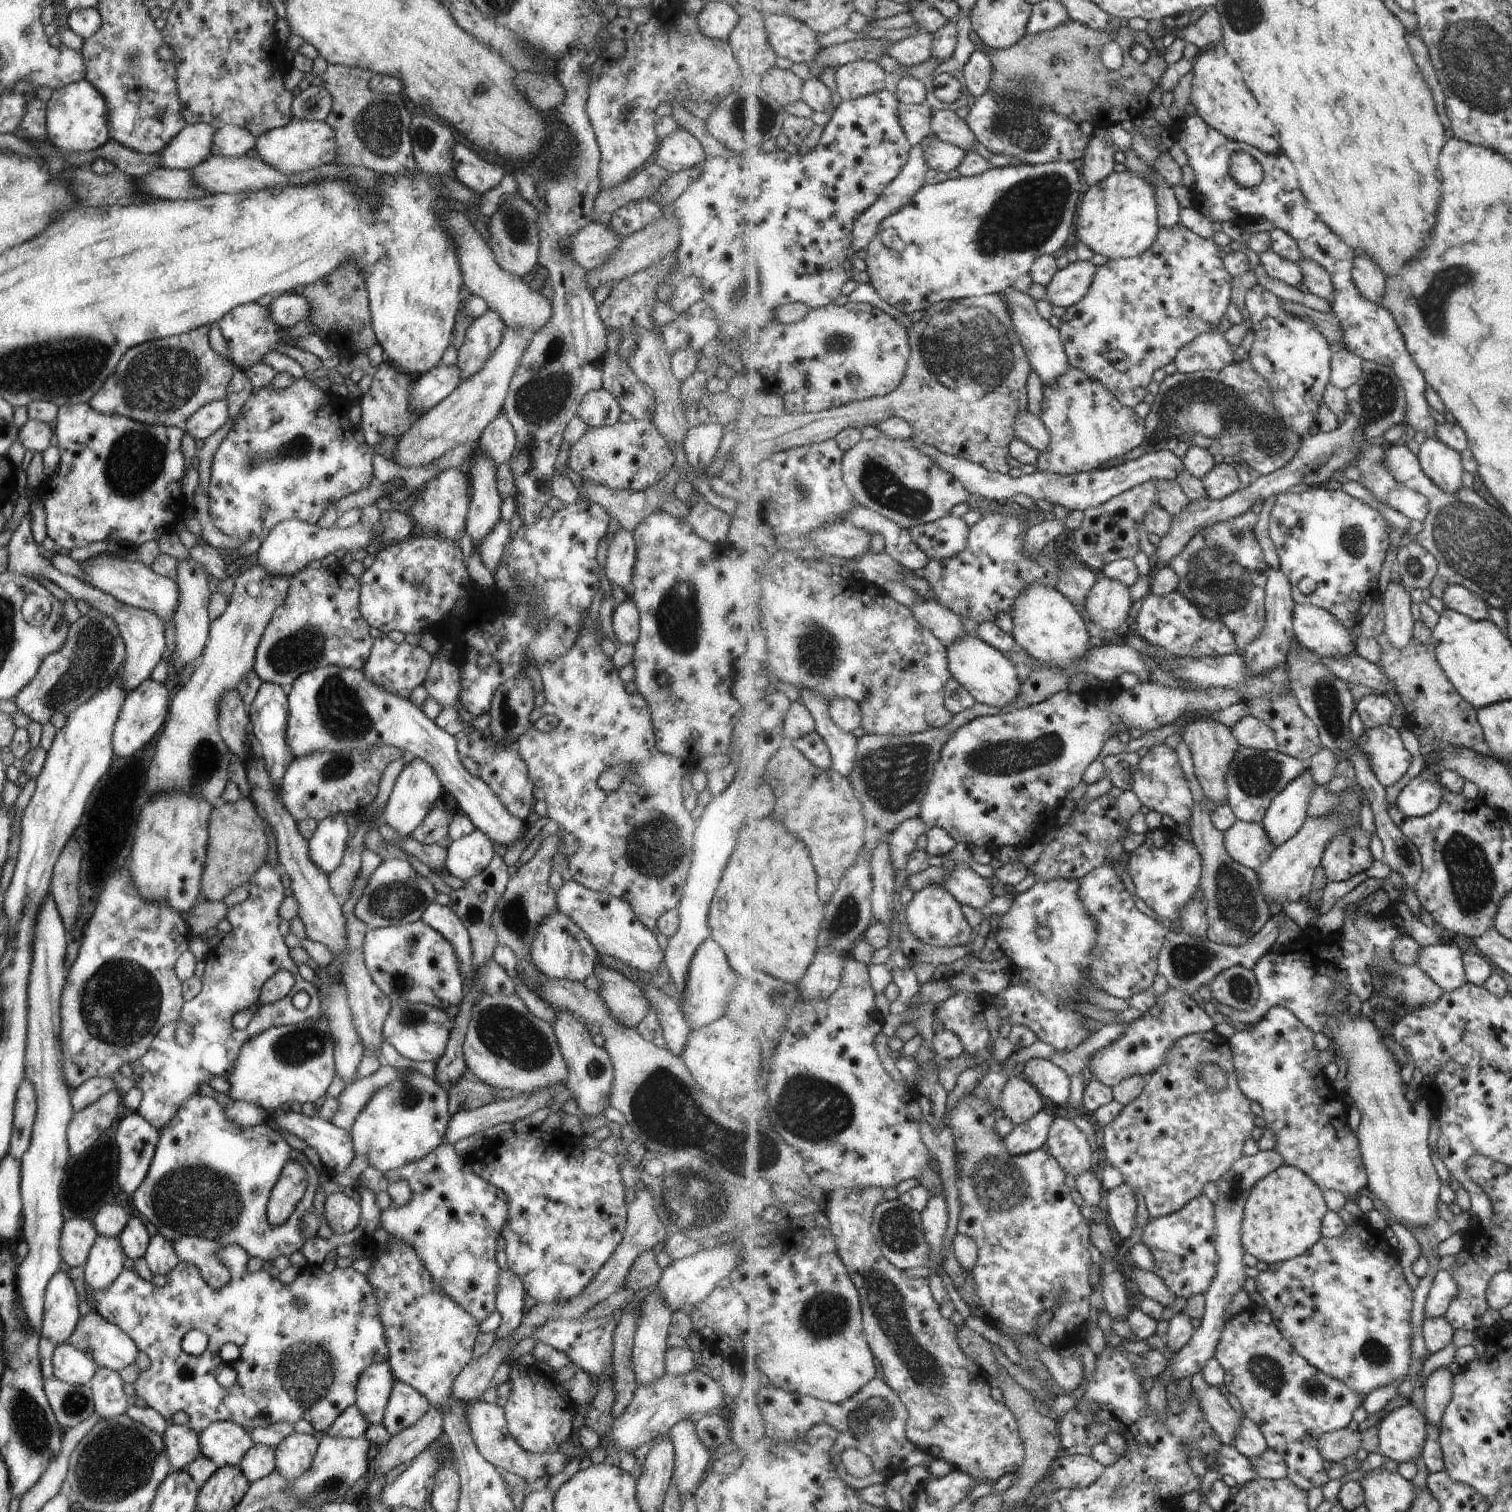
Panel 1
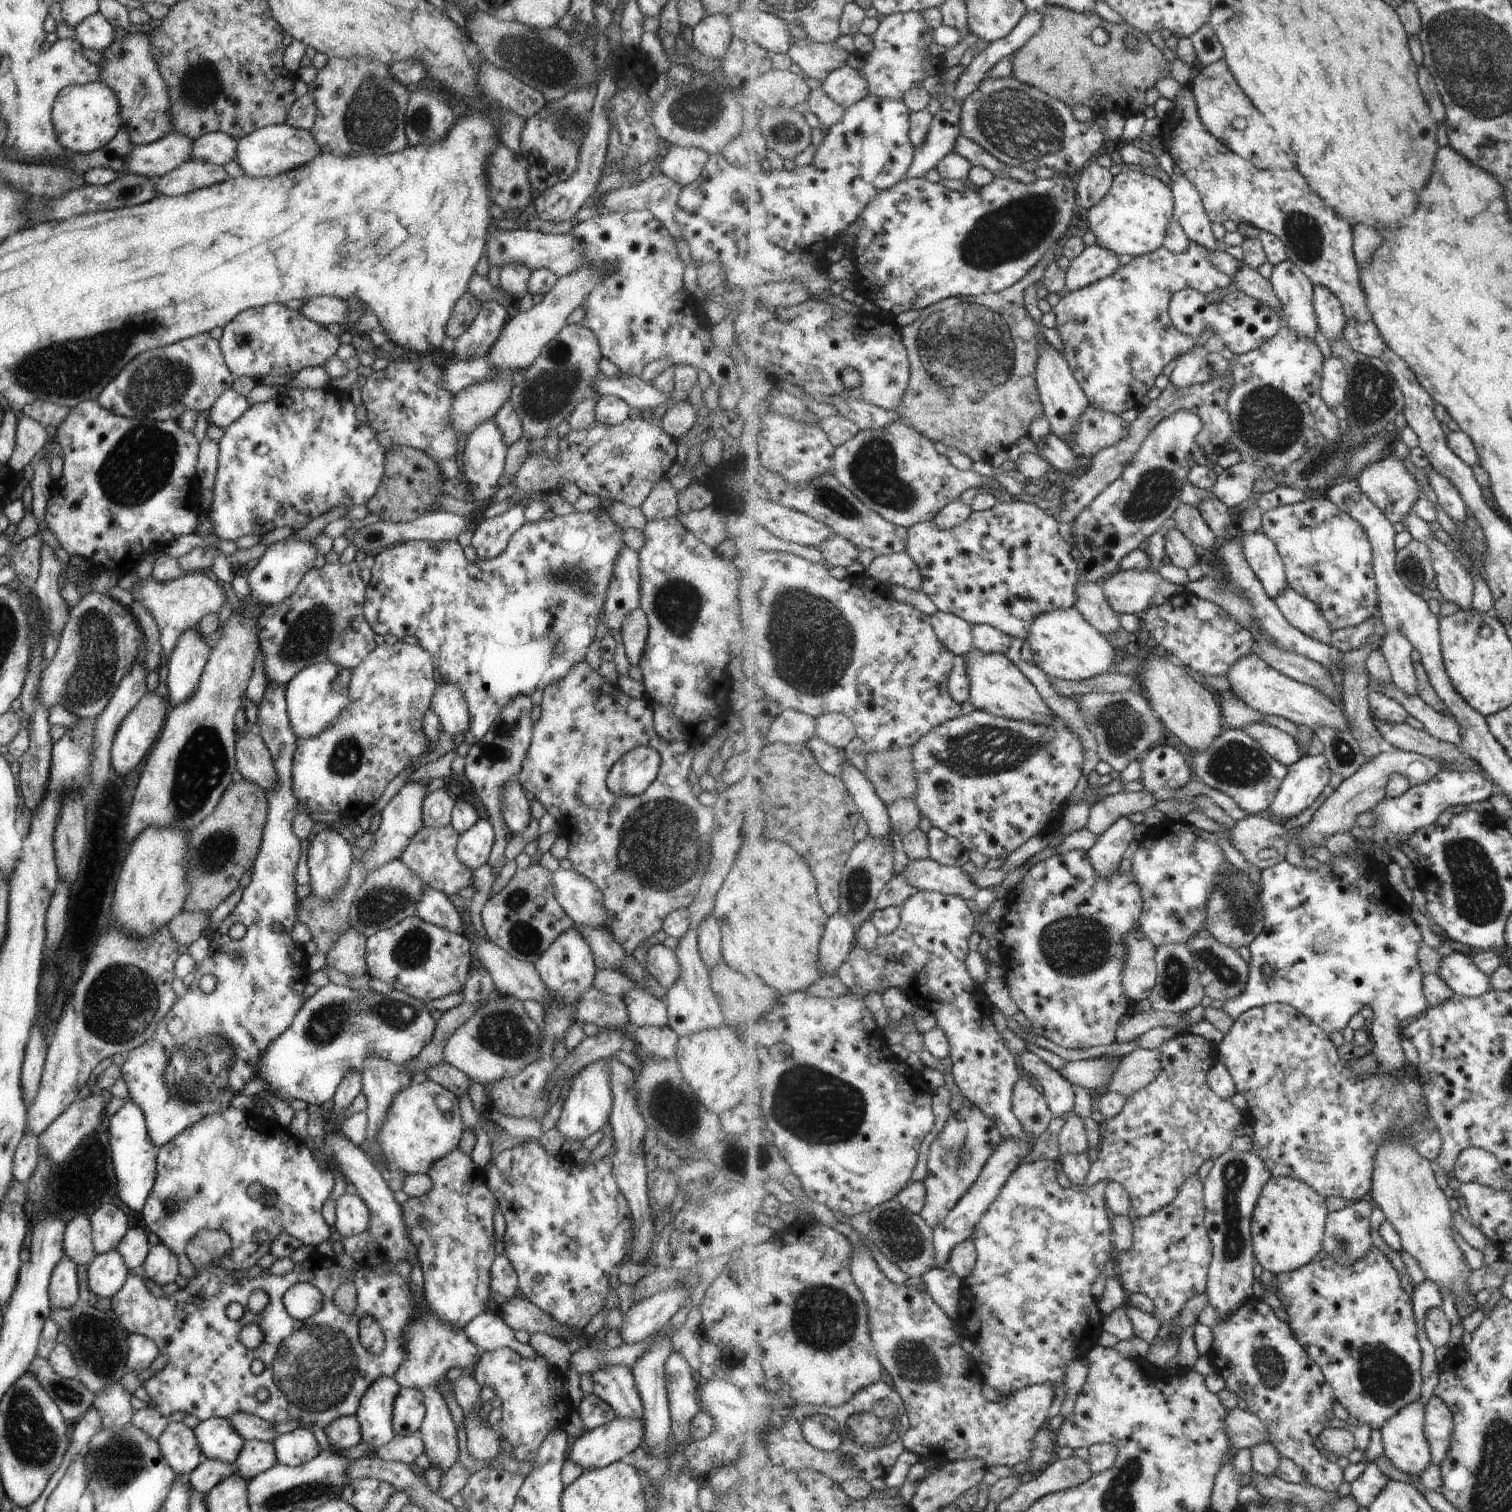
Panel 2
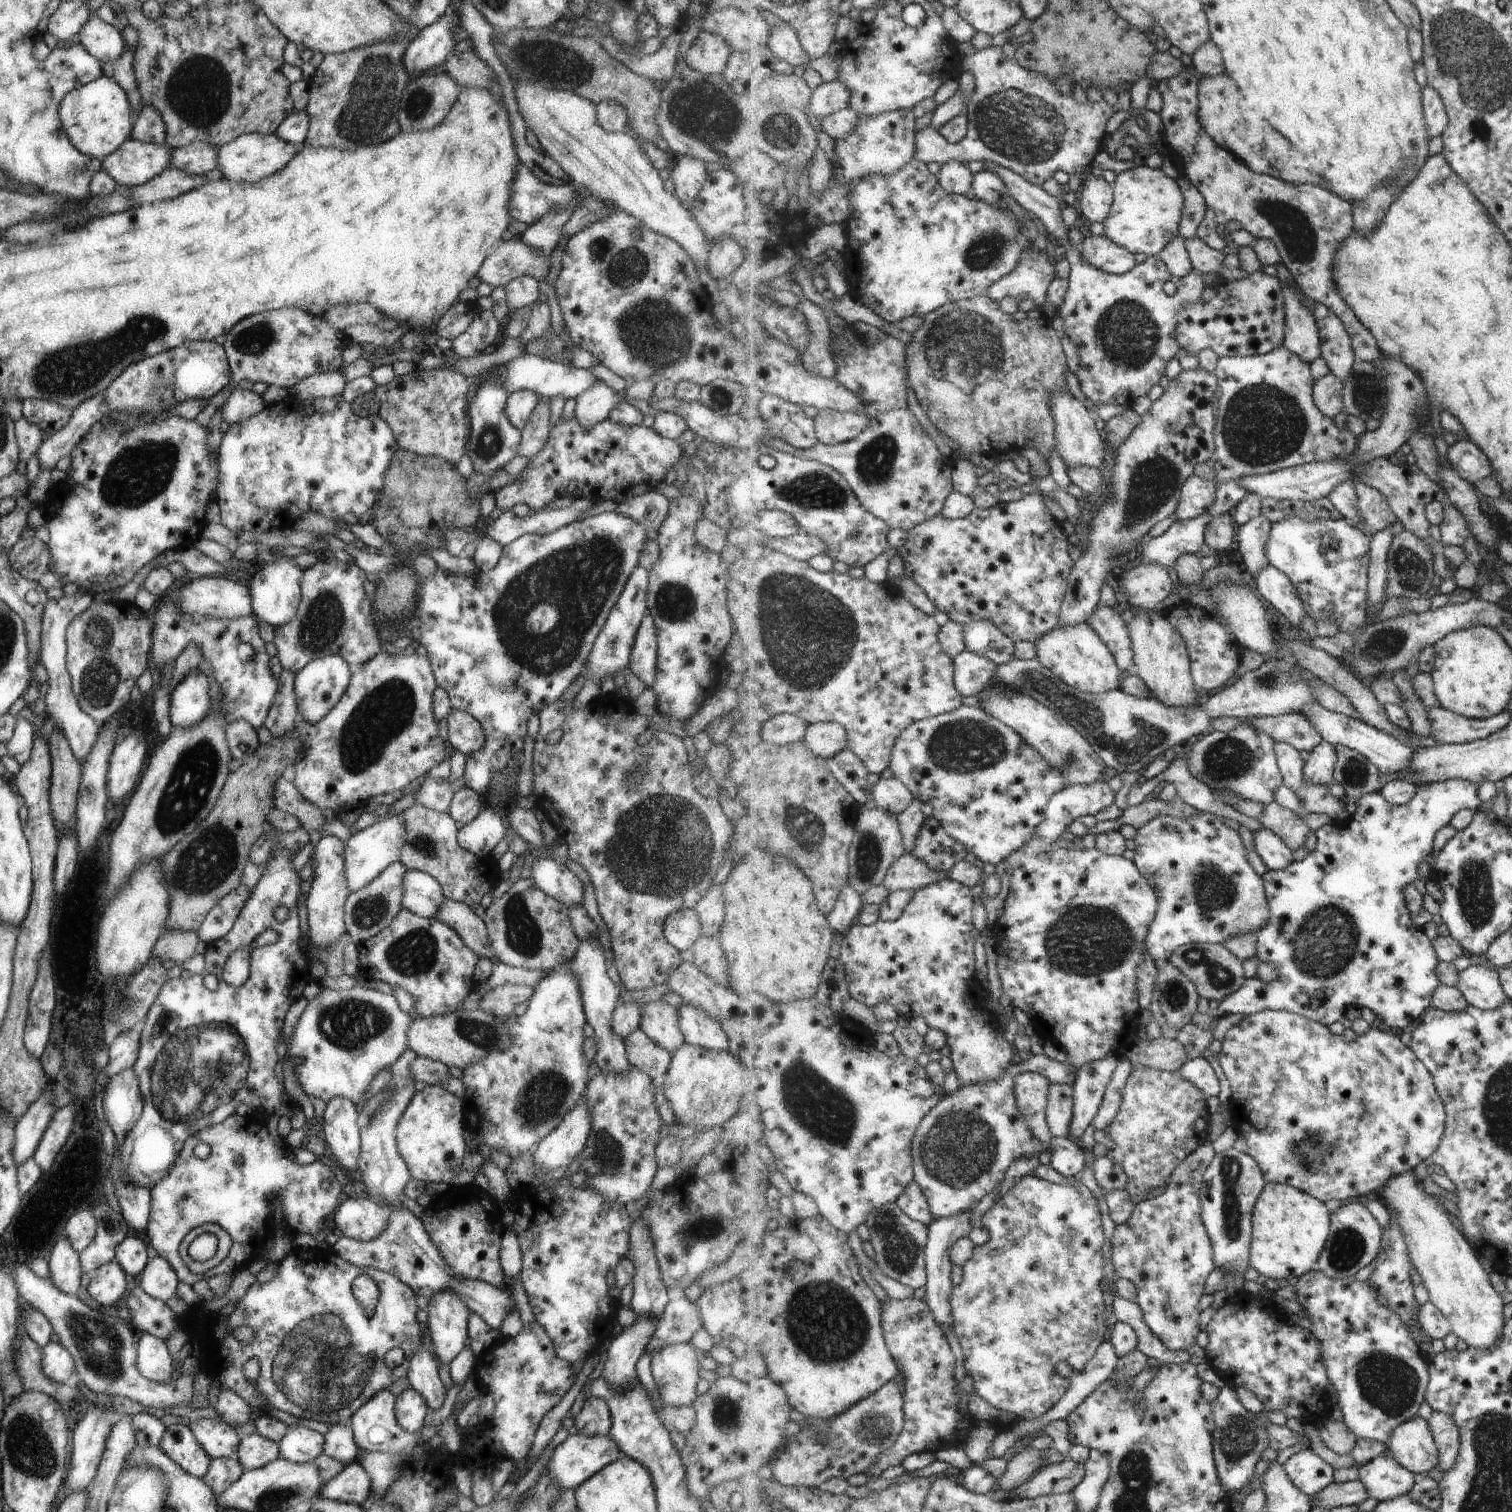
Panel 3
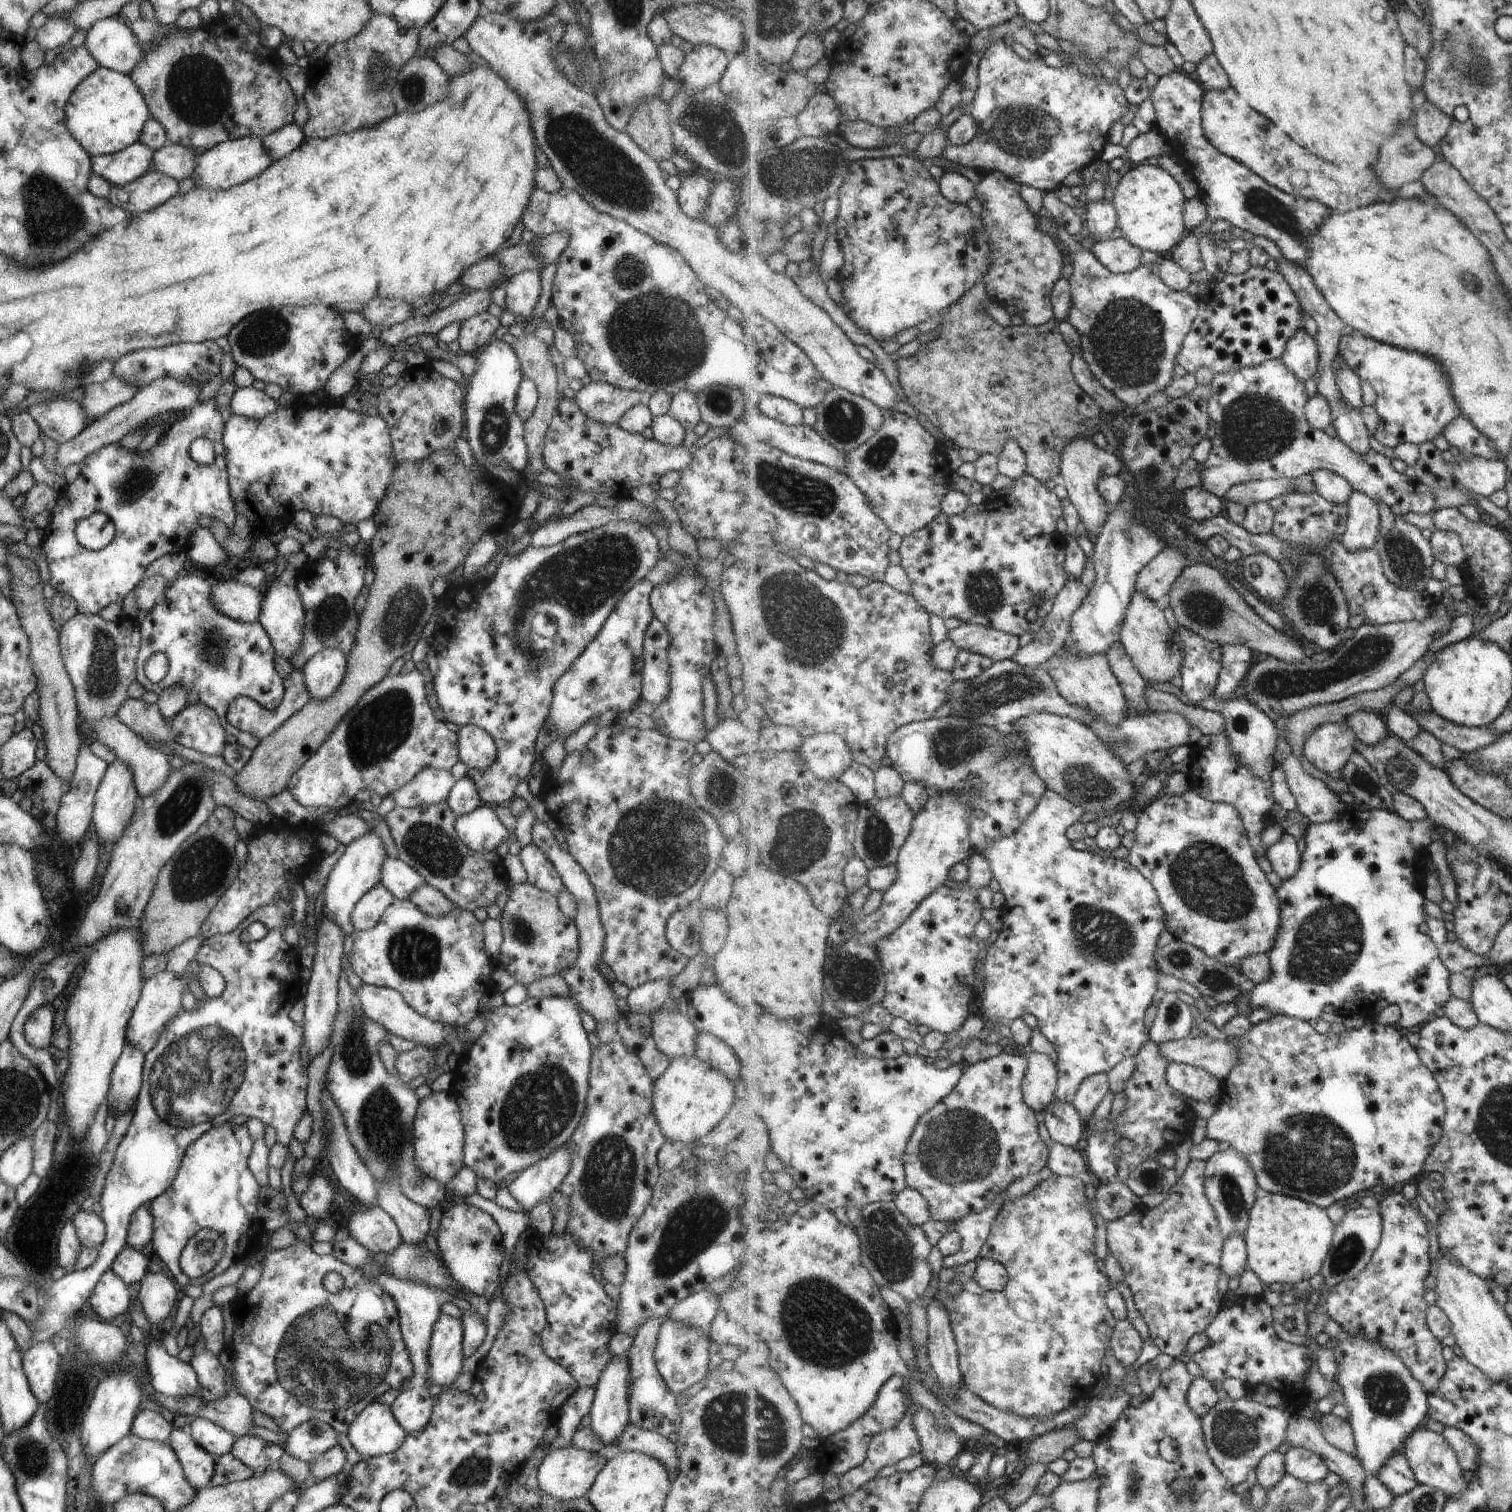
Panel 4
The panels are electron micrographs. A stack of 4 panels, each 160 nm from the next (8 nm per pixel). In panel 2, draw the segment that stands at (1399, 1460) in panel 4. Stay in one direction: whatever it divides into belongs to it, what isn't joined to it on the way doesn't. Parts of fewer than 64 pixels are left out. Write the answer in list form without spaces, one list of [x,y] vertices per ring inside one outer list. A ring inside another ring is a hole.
[[[1368,1462],[1360,1477],[1350,1483],[1350,1492],[1359,1506],[1368,1508],[1389,1481],[1376,1463]]]

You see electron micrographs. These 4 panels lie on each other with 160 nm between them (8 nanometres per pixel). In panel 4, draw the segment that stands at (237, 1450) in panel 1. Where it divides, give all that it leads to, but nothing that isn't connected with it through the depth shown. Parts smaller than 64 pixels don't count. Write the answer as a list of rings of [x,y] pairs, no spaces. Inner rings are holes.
[[[195,1417],[186,1424],[186,1427],[193,1442],[214,1458],[230,1452],[234,1436],[210,1420]]]

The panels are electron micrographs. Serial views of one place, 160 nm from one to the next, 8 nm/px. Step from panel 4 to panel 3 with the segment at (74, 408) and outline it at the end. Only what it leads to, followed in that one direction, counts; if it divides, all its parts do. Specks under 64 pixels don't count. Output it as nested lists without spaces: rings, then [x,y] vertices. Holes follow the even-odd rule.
[[[27,398],[21,401],[21,415],[27,422],[37,425],[41,430],[57,432],[67,424],[72,413],[71,408],[59,404]]]

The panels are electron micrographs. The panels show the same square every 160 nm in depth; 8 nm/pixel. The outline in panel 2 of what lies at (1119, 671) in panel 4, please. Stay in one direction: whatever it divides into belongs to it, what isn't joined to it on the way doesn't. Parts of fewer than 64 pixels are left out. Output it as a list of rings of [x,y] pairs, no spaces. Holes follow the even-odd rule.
[[[1101,582],[1076,585],[1074,607],[1100,633],[1109,634],[1121,628],[1120,614],[1111,608]]]

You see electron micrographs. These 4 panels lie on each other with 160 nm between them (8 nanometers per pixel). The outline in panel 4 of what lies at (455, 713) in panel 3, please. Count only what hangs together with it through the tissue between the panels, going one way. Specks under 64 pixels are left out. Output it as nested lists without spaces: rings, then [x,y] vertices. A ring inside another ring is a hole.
[[[464,724],[457,730],[458,757],[467,769],[484,769],[495,760],[494,740],[482,728]]]

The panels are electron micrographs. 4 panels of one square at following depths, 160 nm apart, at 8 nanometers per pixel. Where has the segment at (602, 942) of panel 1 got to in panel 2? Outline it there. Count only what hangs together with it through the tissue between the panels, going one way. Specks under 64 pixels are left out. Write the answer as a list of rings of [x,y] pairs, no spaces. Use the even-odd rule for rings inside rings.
[[[558,868],[550,873],[552,893],[574,925],[605,928],[606,908],[601,891],[572,869]],[[661,943],[649,946],[645,954],[645,967],[665,990],[667,990],[678,977],[678,965],[674,952]]]

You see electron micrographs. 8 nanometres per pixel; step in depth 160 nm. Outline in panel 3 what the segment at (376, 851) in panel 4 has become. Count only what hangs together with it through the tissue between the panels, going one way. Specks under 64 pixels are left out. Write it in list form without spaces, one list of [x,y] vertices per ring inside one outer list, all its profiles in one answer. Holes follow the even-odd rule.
[[[391,814],[377,820],[375,824],[352,834],[343,846],[343,876],[348,894],[363,888],[381,874],[395,860],[399,860],[403,846],[403,820],[401,814]]]

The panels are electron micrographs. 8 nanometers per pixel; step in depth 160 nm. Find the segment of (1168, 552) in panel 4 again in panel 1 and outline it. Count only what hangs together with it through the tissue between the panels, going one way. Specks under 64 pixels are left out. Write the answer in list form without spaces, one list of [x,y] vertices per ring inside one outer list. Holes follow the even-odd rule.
[[[1100,575],[1088,594],[1084,613],[1087,620],[1102,630],[1124,630],[1124,622],[1133,603],[1129,596],[1129,586]]]

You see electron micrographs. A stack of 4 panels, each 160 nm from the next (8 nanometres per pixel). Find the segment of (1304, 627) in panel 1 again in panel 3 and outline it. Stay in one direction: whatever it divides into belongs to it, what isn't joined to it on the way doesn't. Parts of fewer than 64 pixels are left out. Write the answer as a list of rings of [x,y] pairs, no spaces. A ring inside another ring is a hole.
[[[1270,565],[1254,581],[1260,596],[1284,615],[1290,624],[1301,628],[1308,613],[1289,576]]]

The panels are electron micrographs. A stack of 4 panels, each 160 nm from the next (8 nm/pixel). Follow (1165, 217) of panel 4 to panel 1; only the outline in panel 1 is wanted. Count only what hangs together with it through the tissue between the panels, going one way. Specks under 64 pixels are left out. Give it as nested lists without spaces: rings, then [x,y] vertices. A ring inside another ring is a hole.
[[[1133,171],[1110,174],[1102,181],[1089,186],[1083,194],[1080,213],[1076,220],[1076,238],[1081,241],[1093,254],[1106,256],[1108,260],[1126,259],[1148,251],[1160,234],[1159,205],[1156,201],[1156,189],[1153,184],[1136,176]]]

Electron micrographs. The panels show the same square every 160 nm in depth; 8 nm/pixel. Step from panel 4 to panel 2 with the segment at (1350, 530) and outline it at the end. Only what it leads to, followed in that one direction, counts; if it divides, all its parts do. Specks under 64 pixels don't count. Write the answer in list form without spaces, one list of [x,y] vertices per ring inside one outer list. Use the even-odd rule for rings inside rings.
[[[1394,454],[1371,463],[1357,476],[1357,483],[1361,490],[1384,512],[1391,522],[1398,522],[1401,516],[1409,515],[1415,503],[1422,498],[1420,484],[1415,476],[1405,468],[1403,460]]]

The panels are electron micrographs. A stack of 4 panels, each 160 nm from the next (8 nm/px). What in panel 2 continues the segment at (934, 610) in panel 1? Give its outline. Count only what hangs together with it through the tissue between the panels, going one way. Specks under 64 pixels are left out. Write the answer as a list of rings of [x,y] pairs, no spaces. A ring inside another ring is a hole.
[[[937,610],[930,616],[941,642],[957,657],[965,657],[974,646],[972,626],[960,616]]]

